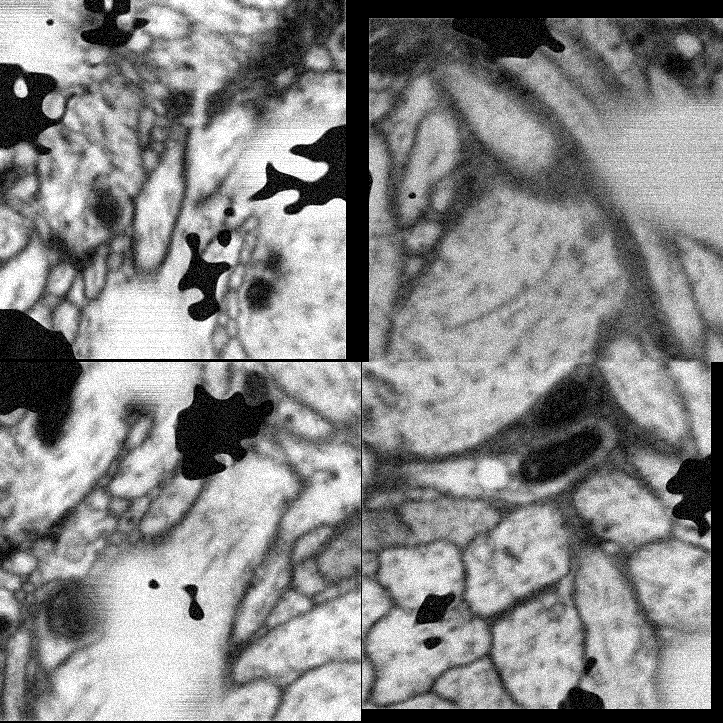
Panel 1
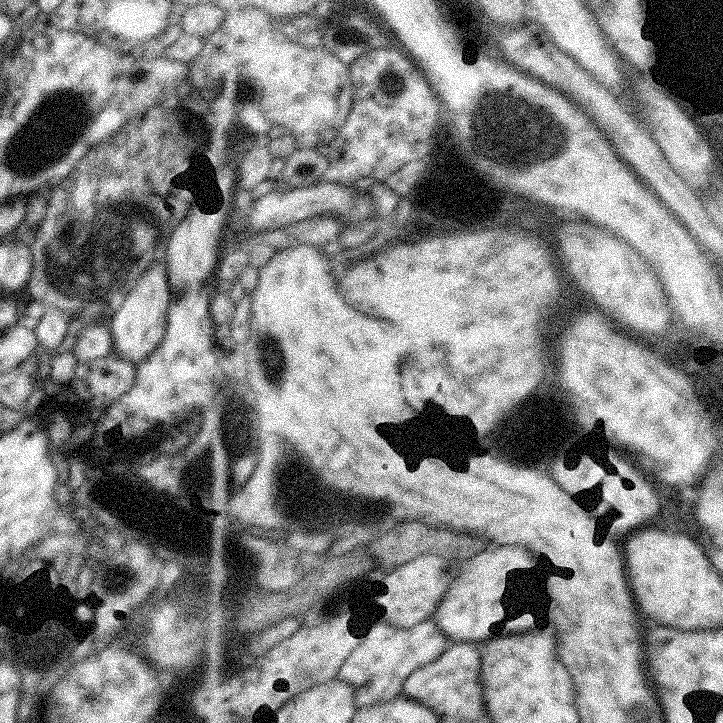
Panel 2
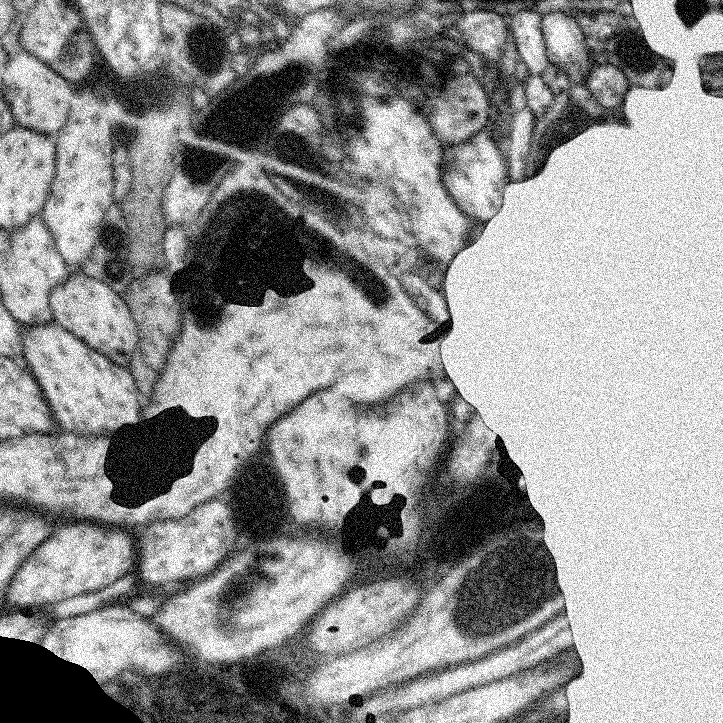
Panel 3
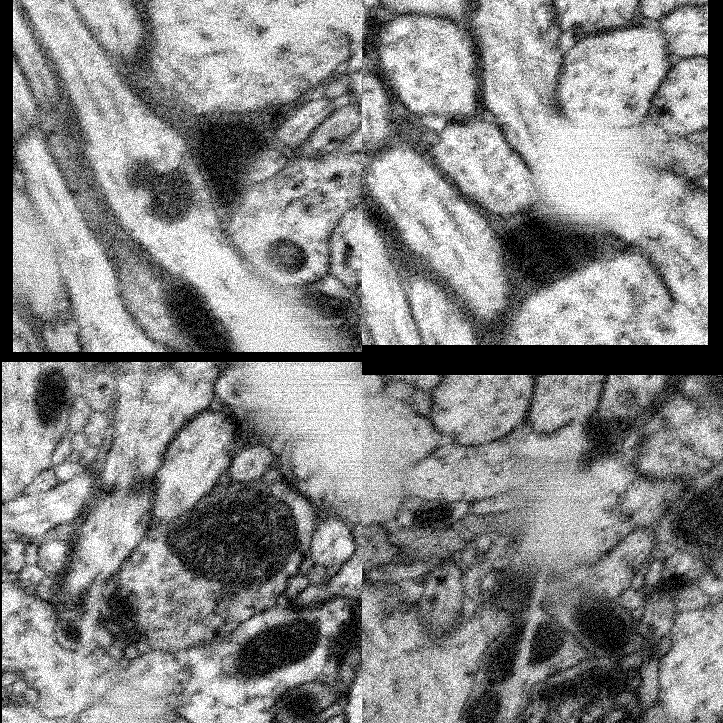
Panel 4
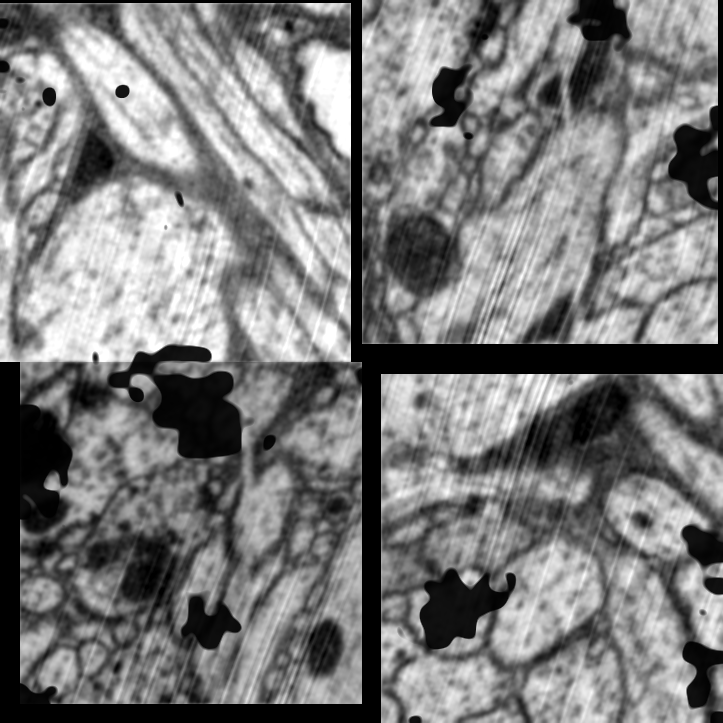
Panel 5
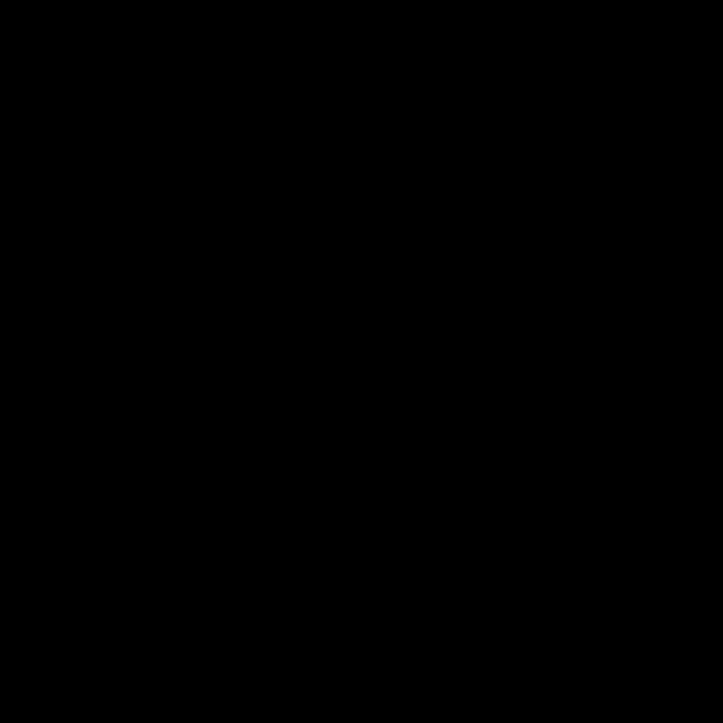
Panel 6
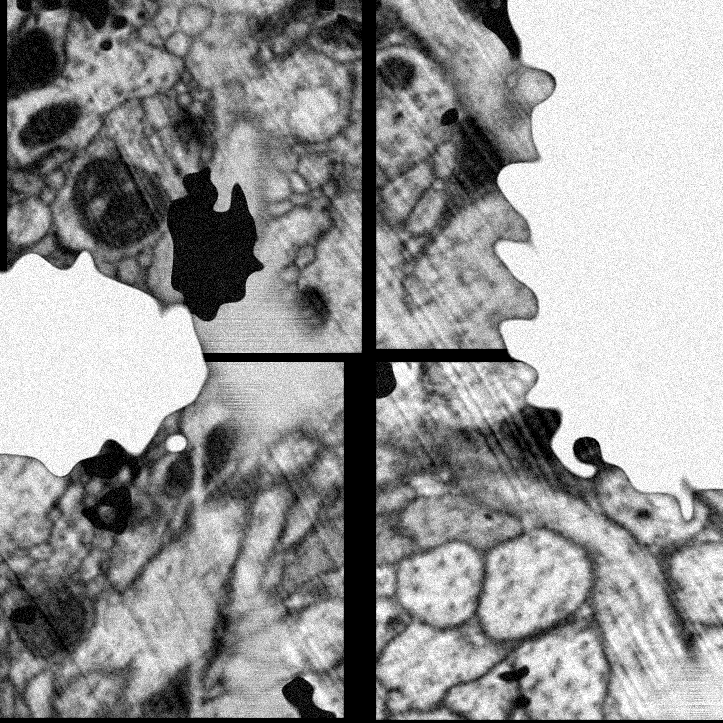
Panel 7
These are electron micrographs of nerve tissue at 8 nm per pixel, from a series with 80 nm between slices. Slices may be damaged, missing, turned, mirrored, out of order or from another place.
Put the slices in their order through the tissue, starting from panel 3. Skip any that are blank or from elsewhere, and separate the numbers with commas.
3, 2, 4, 7, 5, 1

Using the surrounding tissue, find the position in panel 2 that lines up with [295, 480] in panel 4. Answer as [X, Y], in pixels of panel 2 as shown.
[59, 311]

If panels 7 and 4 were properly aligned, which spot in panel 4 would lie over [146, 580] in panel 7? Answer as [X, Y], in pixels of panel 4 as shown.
[602, 551]

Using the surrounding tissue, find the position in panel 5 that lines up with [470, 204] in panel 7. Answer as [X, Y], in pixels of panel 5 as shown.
[82, 207]

